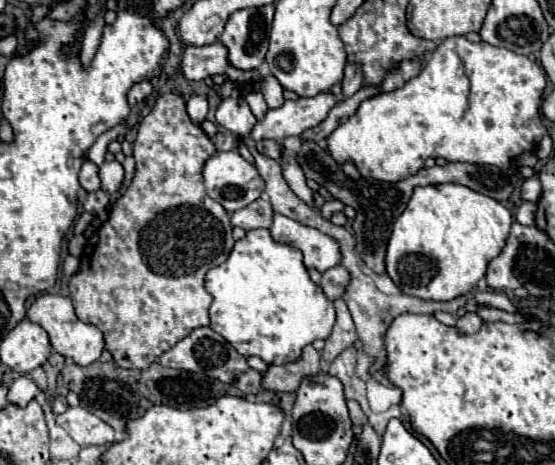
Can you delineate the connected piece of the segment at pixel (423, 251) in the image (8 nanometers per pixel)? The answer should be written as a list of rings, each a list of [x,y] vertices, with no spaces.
[[[430,184],[414,188],[388,240],[386,272],[404,294],[434,302],[454,300],[468,294],[486,274],[486,266],[500,254],[510,226],[512,214],[500,202],[468,186]]]

